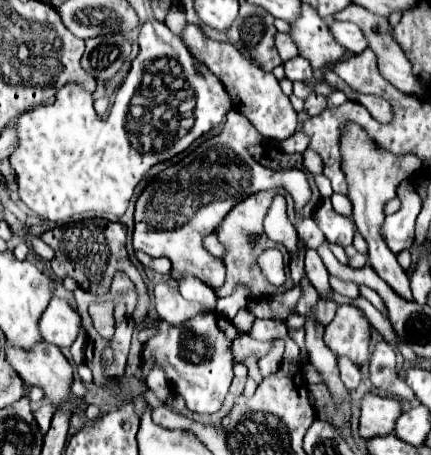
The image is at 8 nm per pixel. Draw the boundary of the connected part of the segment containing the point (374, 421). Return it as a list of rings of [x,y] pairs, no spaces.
[[[365,394],[361,400],[359,416],[359,436],[373,438],[375,434],[393,432],[395,418],[401,414],[401,404],[395,398],[381,398],[375,394]]]

